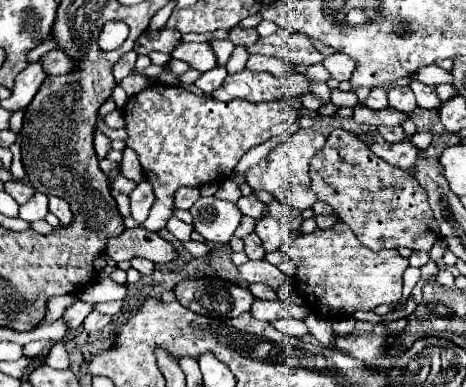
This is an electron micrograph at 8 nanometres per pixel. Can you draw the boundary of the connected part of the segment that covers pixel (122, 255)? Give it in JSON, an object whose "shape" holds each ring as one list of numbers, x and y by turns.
{"shape":[[142,225,124,229,124,233,118,237,110,237,104,253,116,263,130,261,132,257,146,257,156,265,164,265,176,257,176,251,168,241,164,241,158,233,146,231]]}

